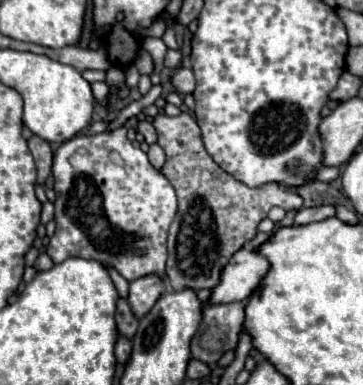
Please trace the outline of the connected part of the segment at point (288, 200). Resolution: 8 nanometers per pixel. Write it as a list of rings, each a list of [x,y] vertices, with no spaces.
[[[186,112],[180,116],[158,114],[154,126],[158,132],[158,144],[166,154],[162,174],[170,180],[178,196],[178,212],[168,232],[168,284],[176,292],[184,288],[214,288],[220,280],[220,270],[236,250],[256,236],[258,224],[268,216],[270,208],[280,206],[286,212],[298,210],[302,198],[274,182],[250,188],[232,178],[206,152],[200,128]]]

